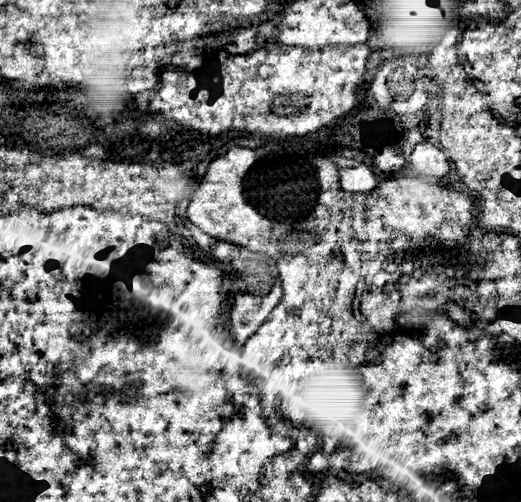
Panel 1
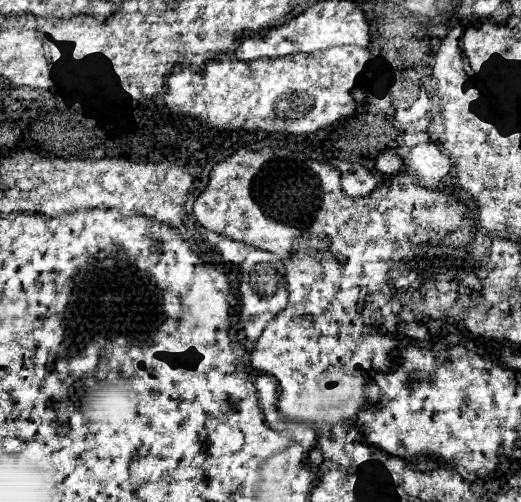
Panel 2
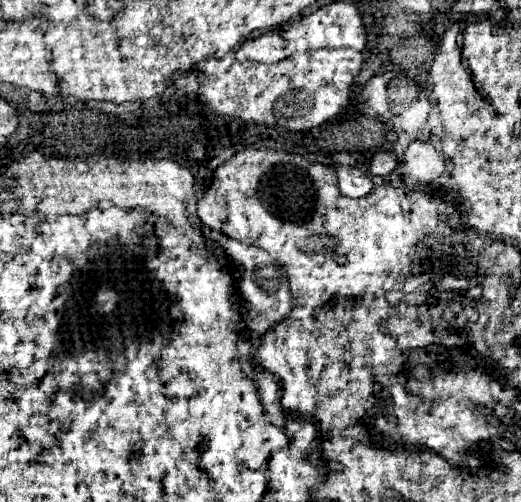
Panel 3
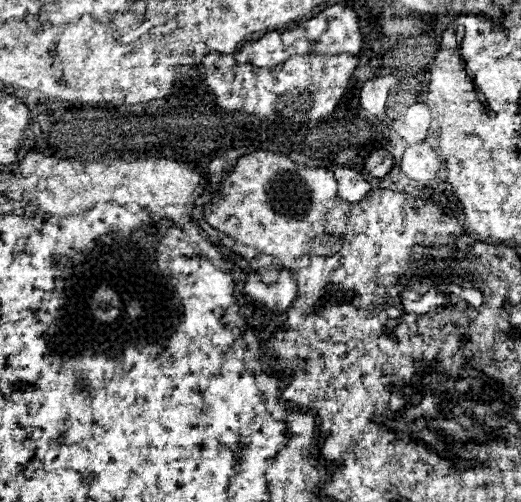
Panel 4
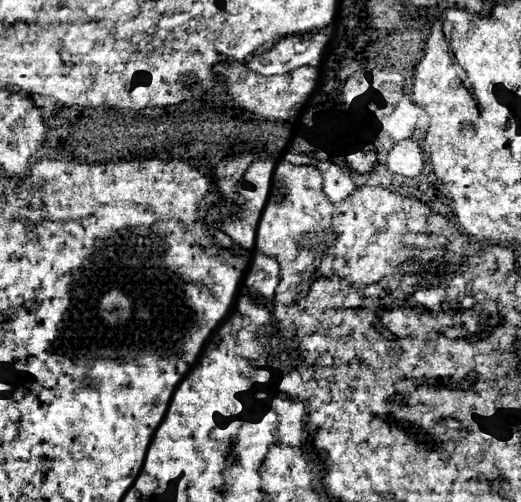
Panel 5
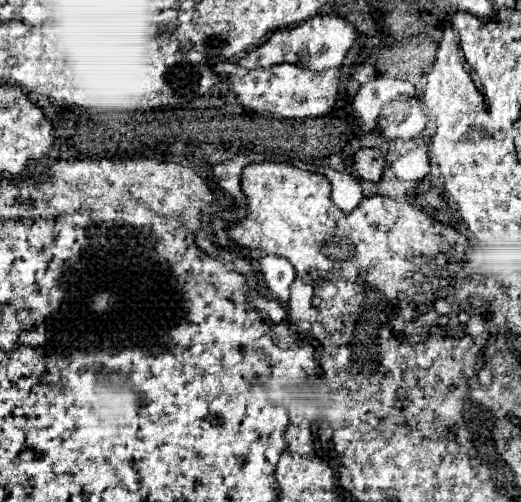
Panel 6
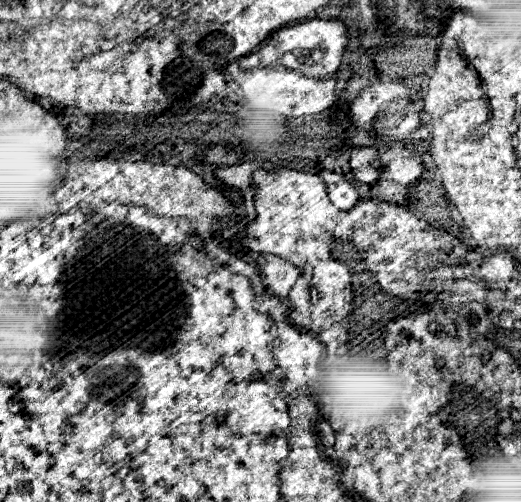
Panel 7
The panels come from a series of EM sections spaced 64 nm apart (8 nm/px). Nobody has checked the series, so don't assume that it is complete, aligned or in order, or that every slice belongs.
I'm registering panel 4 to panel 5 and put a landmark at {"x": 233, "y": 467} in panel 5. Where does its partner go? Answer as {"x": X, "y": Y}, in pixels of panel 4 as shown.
{"x": 241, "y": 471}

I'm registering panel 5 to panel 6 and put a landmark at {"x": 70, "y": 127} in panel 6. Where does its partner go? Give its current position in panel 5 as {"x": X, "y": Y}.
{"x": 77, "y": 130}

